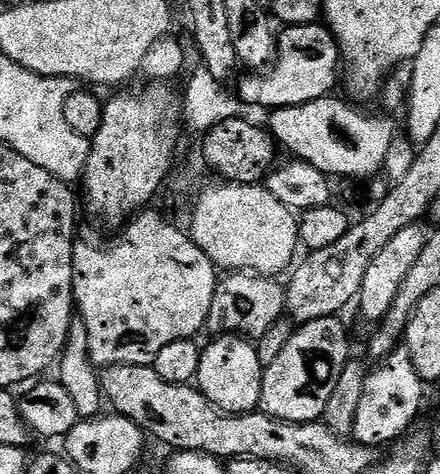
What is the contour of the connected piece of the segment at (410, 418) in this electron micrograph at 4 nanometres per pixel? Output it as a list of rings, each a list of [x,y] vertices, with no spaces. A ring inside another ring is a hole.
[[[405,346],[394,349],[391,356],[377,365],[378,369],[362,384],[358,405],[354,408],[354,436],[359,444],[382,450],[385,444],[398,440],[414,424],[422,408],[424,382],[416,370],[416,362]]]

